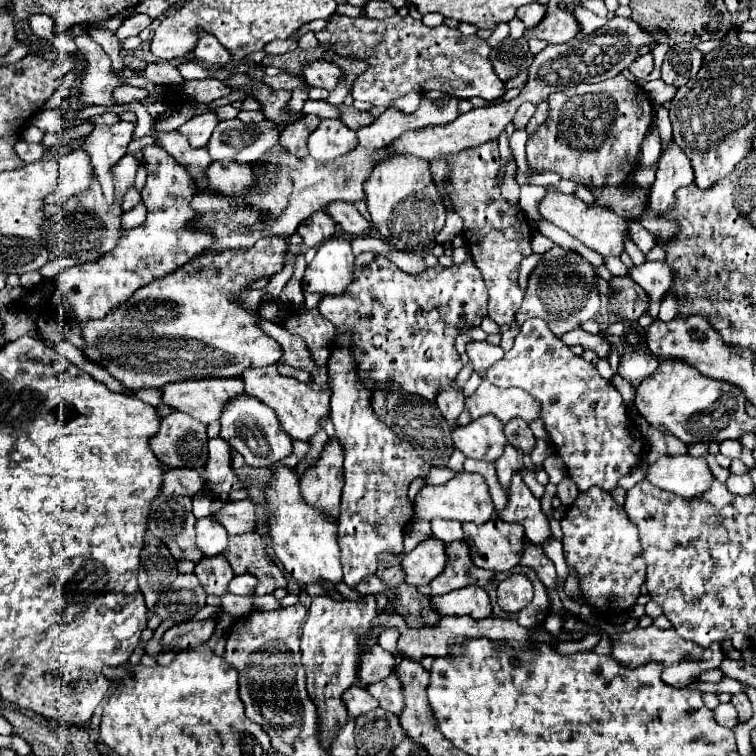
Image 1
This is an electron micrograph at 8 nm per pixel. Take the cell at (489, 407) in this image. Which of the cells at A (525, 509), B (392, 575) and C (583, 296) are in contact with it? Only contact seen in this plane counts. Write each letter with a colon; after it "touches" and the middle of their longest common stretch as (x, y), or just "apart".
A: apart
B: apart
C: apart

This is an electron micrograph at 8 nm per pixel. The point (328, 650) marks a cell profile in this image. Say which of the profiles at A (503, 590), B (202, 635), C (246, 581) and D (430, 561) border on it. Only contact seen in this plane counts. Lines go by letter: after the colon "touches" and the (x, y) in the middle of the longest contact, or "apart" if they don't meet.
A: apart
B: apart
C: apart
D: apart

